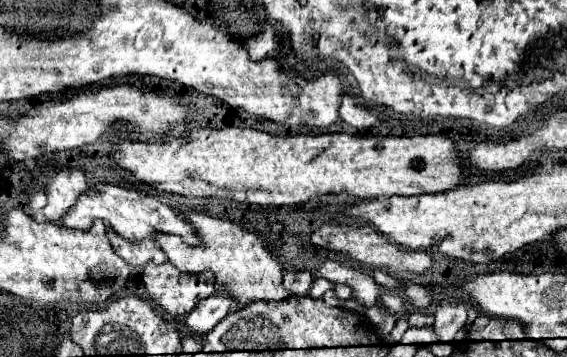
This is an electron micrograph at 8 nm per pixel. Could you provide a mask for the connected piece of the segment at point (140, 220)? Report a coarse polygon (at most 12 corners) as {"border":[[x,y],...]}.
{"border":[[96,184],[60,218],[88,230],[100,218],[122,238],[154,232],[198,244],[192,226],[158,198]]}

